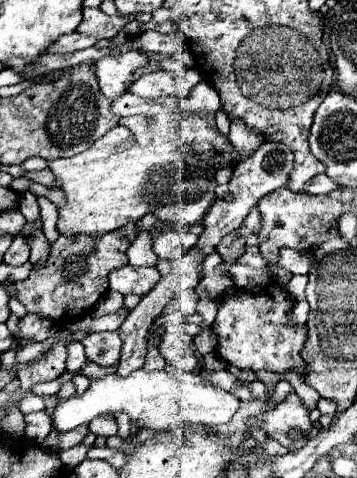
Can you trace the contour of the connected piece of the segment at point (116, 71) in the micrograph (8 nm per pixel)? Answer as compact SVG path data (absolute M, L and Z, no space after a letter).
M126 51L120 55L106 55L98 59L96 65L96 77L100 83L100 91L114 99L114 95L120 95L126 85L132 81L132 75L136 69L144 67L148 63L148 57L140 51Z

